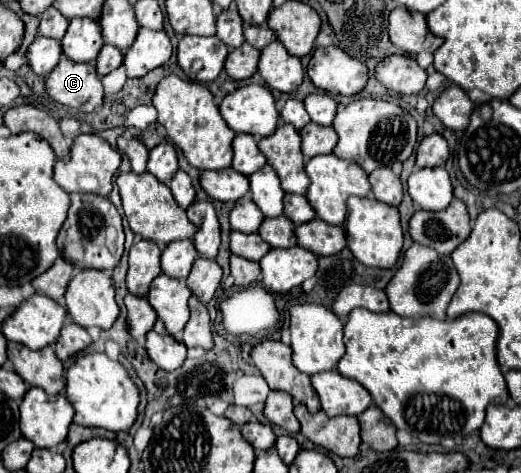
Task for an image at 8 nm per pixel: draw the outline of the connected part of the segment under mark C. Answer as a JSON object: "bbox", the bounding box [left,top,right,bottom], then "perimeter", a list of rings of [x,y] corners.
{"bbox":[47,58,103,112],"perimeter":[[[61,58],[55,70],[47,76],[47,94],[65,106],[81,112],[93,112],[103,104],[103,84],[93,62],[73,62]]]}

